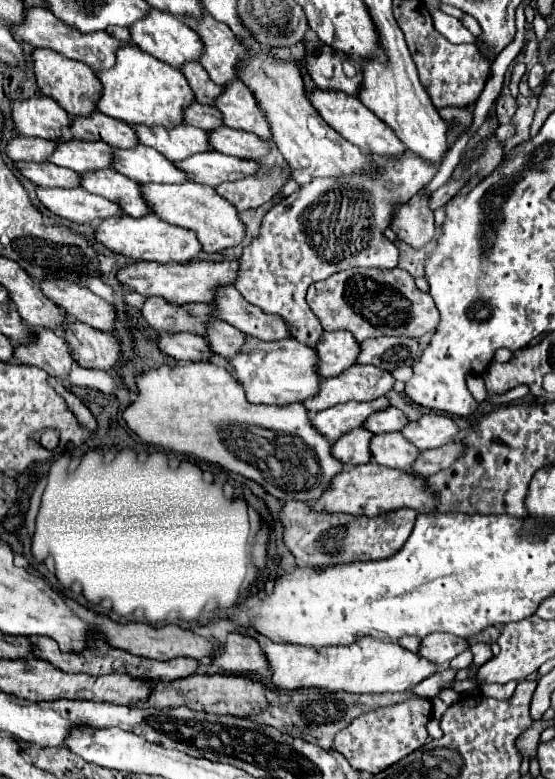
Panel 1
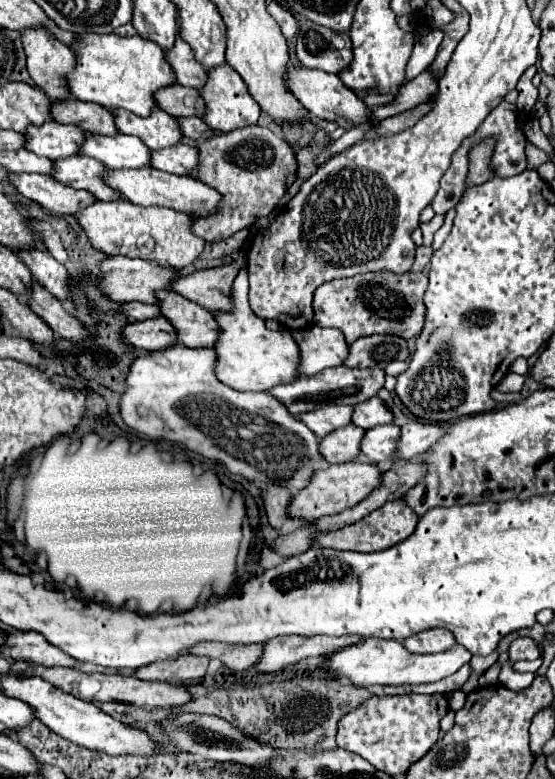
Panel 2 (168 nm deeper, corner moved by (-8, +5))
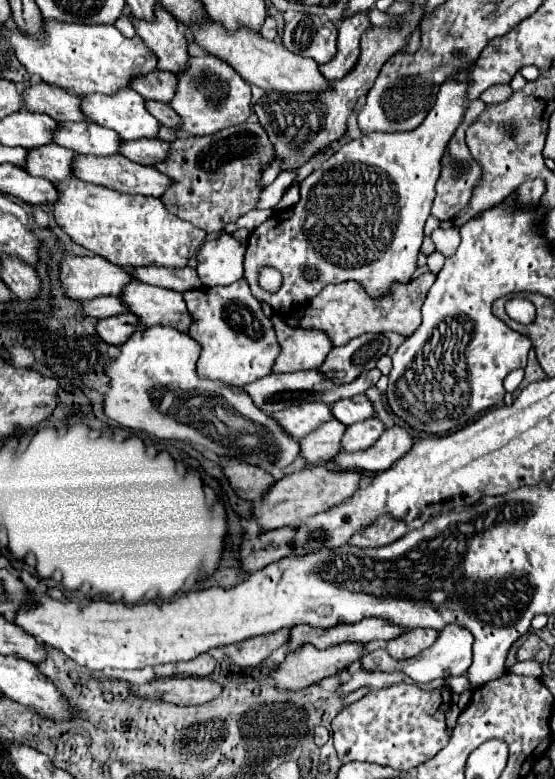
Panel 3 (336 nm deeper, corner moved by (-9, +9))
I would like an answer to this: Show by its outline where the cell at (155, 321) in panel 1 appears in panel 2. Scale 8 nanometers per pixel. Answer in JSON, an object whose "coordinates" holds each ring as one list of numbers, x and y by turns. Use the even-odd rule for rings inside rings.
{"coordinates":[[126,302,122,304,122,312,130,320,148,320,160,316,160,306,158,304,142,304,142,302]]}

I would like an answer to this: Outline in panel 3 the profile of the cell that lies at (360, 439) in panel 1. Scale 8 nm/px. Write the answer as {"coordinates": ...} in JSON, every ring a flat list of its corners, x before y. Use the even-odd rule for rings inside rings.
{"coordinates":[[329,420,327,424,321,424,315,432,311,432,311,436,299,440,301,446,299,456,305,458,309,466,329,462,339,452,343,434,345,434,345,426,339,420]]}

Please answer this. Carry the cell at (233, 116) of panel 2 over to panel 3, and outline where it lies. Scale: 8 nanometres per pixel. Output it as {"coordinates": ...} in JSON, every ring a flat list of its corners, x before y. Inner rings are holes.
{"coordinates":[[205,54,191,58,183,72,177,72,177,88,169,106,181,116,181,130,191,136,215,134,223,128,243,124,251,114,251,88,249,84,223,60]]}

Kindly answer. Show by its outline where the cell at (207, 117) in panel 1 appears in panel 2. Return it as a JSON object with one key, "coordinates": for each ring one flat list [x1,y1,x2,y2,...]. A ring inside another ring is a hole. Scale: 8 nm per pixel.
{"coordinates":[[168,86,168,88,162,88,154,94,158,106,172,114,172,116,200,116,202,118,202,112,206,112,206,106,204,106,204,100,200,96,198,90,194,88,186,88,186,86]]}

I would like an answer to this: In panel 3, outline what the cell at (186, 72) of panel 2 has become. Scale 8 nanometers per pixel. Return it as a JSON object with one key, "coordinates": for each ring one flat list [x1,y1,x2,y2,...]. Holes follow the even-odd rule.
{"coordinates":[[157,2,155,20,139,20,131,16,137,36,157,56,157,68,167,72,179,72,187,64,187,36,179,30,177,20]]}

